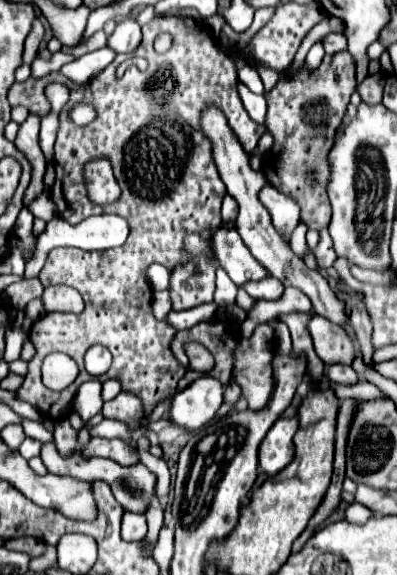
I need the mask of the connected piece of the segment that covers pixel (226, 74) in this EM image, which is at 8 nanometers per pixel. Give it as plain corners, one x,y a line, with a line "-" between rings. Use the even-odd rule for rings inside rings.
156,16
142,26
142,32
142,44
134,52
136,56
144,56
150,64
142,82
118,84
116,68
128,58
126,54
116,56
110,66
82,86
56,74
56,78
70,88
70,100
58,114
60,126
54,170
56,186
64,194
64,200
54,200
58,214
70,224
78,224
94,214
120,214
130,226
130,236
124,246
114,250
50,250
40,270
40,282
44,286
72,286
80,290
86,304
80,314
48,312
30,328
30,342
36,348
36,356
30,360
30,370
16,396
30,402
52,420
64,420
70,414
68,410
72,408
76,390
86,380
104,382
118,376
122,380
122,390
142,398
146,414
160,400
176,394
176,384
186,374
186,368
170,350
176,328
156,320
152,314
152,288
146,270
156,262
168,266
168,270
190,262
190,254
184,250
184,238
198,234
202,240
210,242
214,230
218,230
222,222
220,202
226,194
226,186
222,186
210,156
210,142
198,126
200,110
212,102
218,104
246,152
252,152
266,132
266,126
256,124
242,106
236,88
238,74
230,52
220,44
216,46
214,36
204,26
192,32
178,16
-
160,32
170,32
174,38
166,54
154,54
152,50
154,38
-
76,102
94,106
96,118
92,124
76,126
72,122
70,108
-
96,158
110,160
122,188
120,198
110,206
96,206
88,202
86,194
72,194
72,190
86,192
82,170
86,162
-
94,344
106,346
114,356
110,370
102,376
92,376
84,368
84,354
-
50,352
72,356
80,368
78,378
62,392
48,390
40,378
42,360

